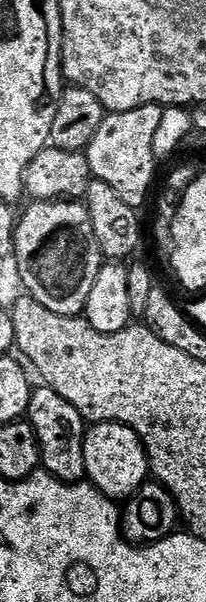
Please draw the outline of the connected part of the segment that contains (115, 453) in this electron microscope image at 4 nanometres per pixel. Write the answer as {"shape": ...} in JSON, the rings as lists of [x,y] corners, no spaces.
{"shape":[[[99,422],[90,425],[85,431],[85,472],[88,481],[96,486],[107,498],[114,500],[128,500],[136,494],[137,489],[145,485],[150,477],[149,457],[145,455],[145,446],[139,440],[139,436],[131,428],[127,428],[118,422]]]}

